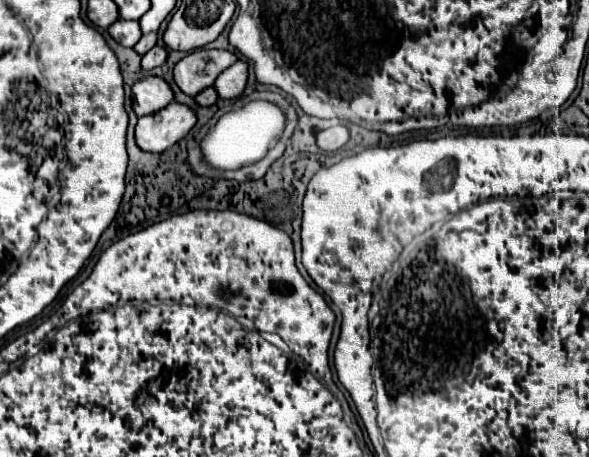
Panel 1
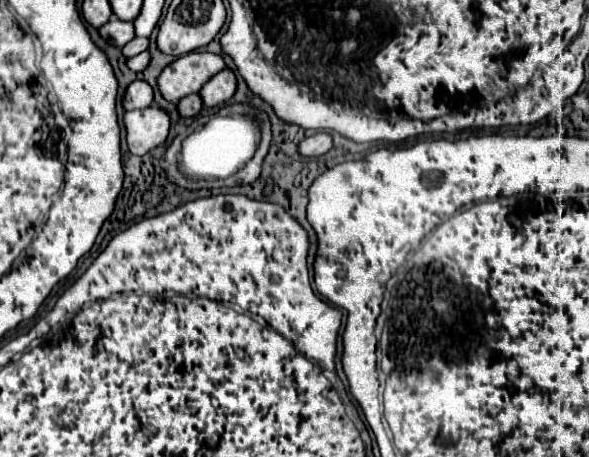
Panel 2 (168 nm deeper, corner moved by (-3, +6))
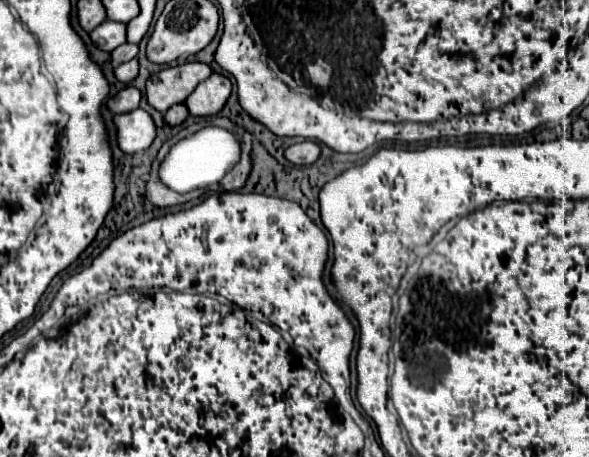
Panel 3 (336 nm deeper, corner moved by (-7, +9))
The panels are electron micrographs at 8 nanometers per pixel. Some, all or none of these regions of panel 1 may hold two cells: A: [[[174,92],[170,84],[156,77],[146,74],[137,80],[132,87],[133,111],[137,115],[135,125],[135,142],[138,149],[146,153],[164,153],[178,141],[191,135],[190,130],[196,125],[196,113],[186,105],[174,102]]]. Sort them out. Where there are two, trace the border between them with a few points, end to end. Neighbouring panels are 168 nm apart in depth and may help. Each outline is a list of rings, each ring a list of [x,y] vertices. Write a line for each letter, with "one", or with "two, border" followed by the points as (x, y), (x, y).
A: two, border (173, 102), (150, 114), (138, 117)

